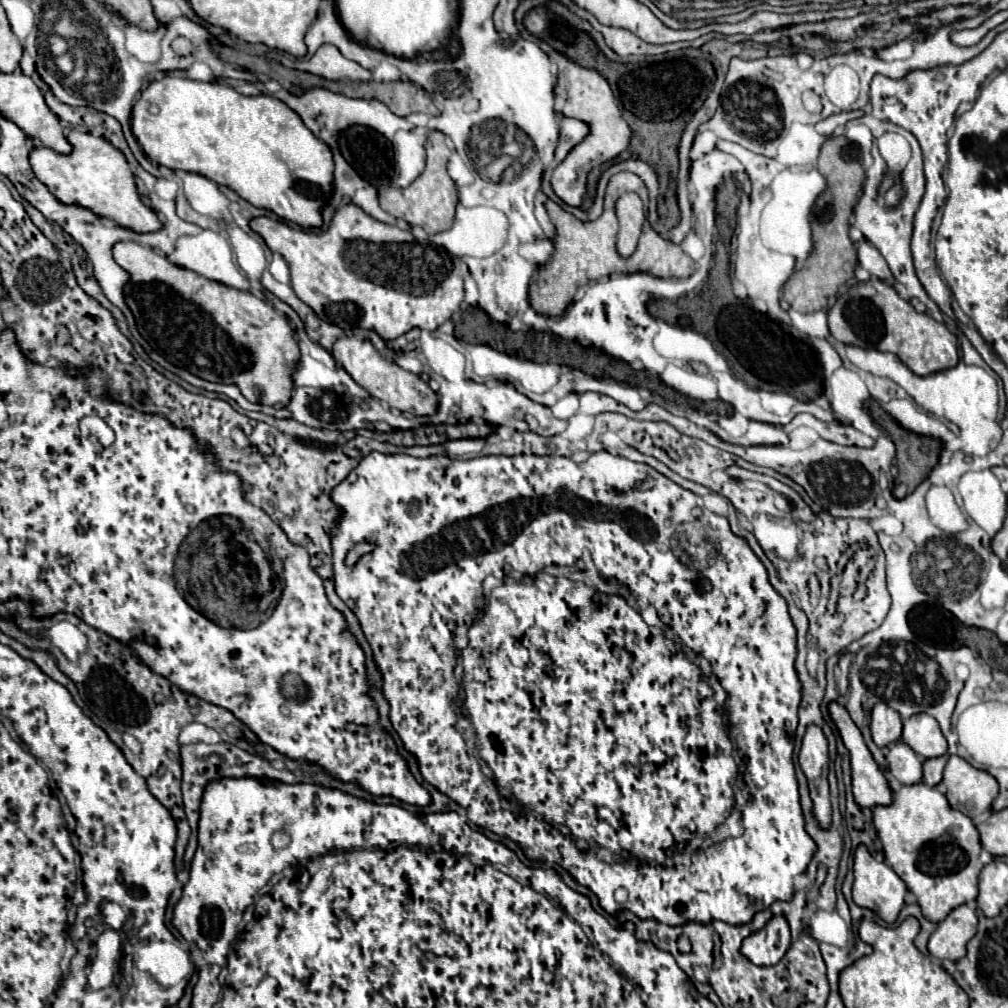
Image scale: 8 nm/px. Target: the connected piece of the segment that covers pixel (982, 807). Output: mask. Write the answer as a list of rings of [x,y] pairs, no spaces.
[[[949,756],[943,772],[943,784],[947,788],[945,796],[949,806],[969,818],[985,814],[999,794],[999,784],[989,772],[973,768],[959,756]]]

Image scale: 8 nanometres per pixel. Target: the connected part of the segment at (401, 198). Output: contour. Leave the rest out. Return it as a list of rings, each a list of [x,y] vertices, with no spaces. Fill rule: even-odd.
[[[439,130],[429,132],[429,152],[427,152],[427,168],[417,176],[413,186],[401,190],[395,186],[377,186],[379,188],[379,204],[385,212],[405,218],[411,226],[423,226],[429,234],[437,234],[449,230],[455,218],[457,206],[457,188],[451,176],[447,174],[447,160],[451,156],[449,146],[445,144],[445,134]]]

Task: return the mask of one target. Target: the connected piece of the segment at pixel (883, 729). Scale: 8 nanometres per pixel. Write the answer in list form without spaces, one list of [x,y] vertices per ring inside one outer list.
[[[879,702],[871,710],[871,736],[879,748],[885,748],[901,738],[901,716],[887,704]]]

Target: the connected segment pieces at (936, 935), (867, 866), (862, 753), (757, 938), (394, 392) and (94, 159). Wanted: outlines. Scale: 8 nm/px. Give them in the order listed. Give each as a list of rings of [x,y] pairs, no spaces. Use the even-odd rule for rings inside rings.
[[[959,906],[939,922],[937,930],[929,938],[929,954],[937,960],[959,960],[965,956],[965,944],[977,932],[977,912],[969,906]]]
[[[859,844],[857,850],[855,850],[853,874],[855,874],[855,882],[853,882],[853,902],[857,906],[861,906],[861,908],[873,910],[887,924],[893,924],[897,920],[899,910],[903,908],[903,898],[905,898],[905,892],[907,892],[905,882],[885,862],[877,862],[863,844]]]
[[[829,702],[827,708],[829,708],[829,716],[831,716],[833,724],[837,726],[839,736],[841,736],[841,740],[843,740],[843,744],[849,750],[849,756],[851,756],[851,776],[853,776],[853,796],[855,796],[855,804],[859,808],[873,808],[873,806],[879,806],[879,804],[883,804],[883,806],[885,804],[891,804],[891,790],[887,786],[887,780],[885,780],[883,772],[879,770],[879,766],[875,764],[869,748],[865,746],[859,728],[853,724],[853,720],[847,714],[847,710],[839,702]]]
[[[773,916],[759,932],[753,932],[743,940],[741,954],[757,966],[777,964],[791,944],[789,924],[785,916]]]
[[[343,336],[335,342],[331,354],[359,386],[363,386],[373,398],[381,400],[389,408],[397,408],[401,412],[411,412],[417,416],[433,416],[437,412],[437,394],[417,374],[411,374],[399,368],[395,362],[385,360],[369,340]]]
[[[71,130],[67,136],[73,152],[61,156],[51,148],[35,148],[31,152],[31,168],[35,176],[49,188],[49,192],[61,200],[63,204],[77,204],[83,206],[97,216],[113,220],[121,228],[129,228],[133,232],[157,232],[163,228],[153,208],[149,208],[135,184],[135,176],[125,160],[125,156],[111,146],[107,140],[89,136],[87,132]]]

